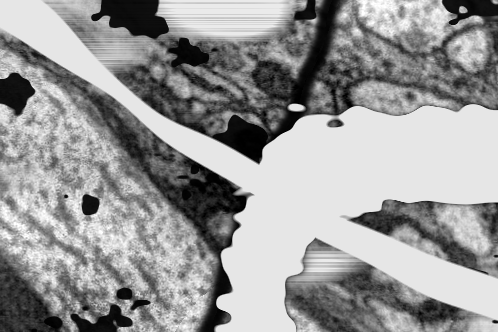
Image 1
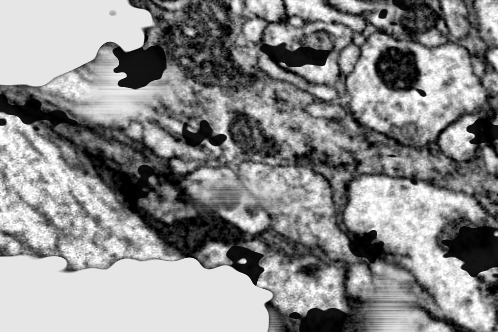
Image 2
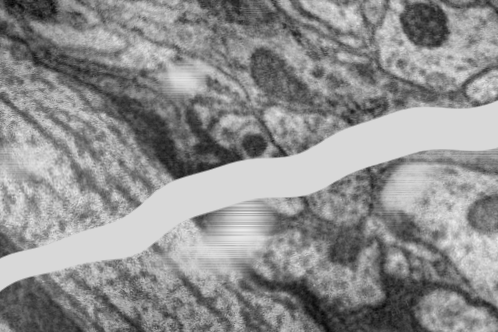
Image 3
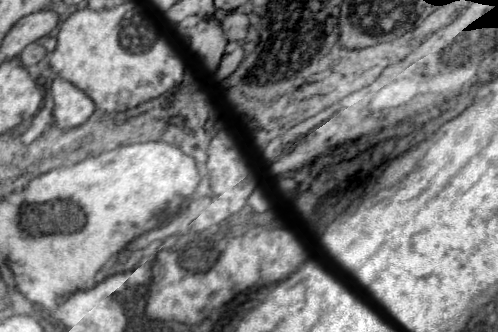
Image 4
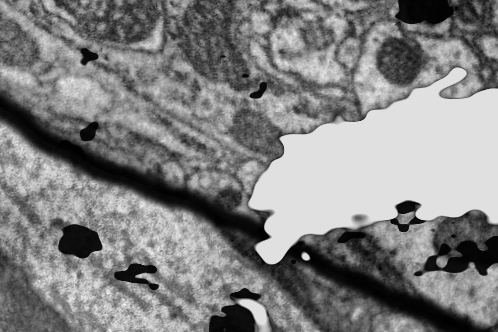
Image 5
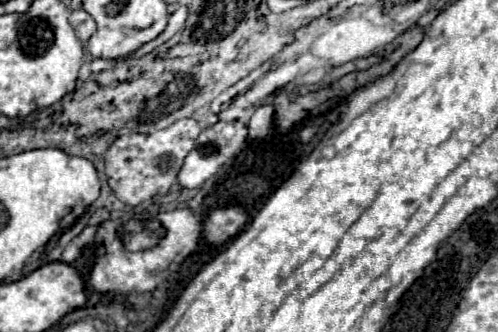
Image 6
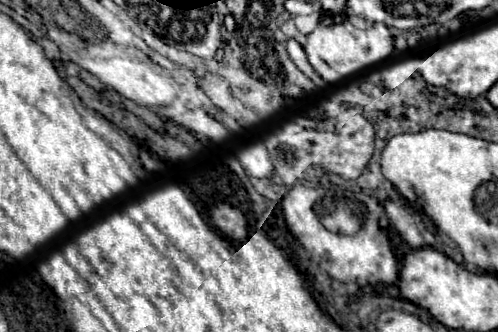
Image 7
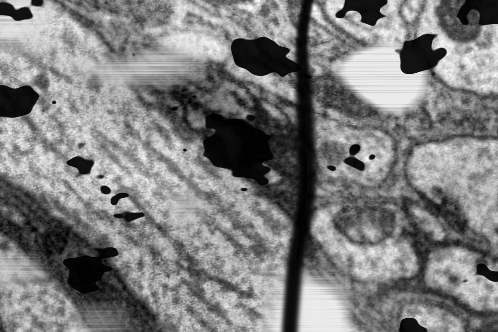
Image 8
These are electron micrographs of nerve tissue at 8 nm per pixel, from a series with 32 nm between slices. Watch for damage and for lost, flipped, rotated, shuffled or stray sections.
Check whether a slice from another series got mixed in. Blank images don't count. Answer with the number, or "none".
none

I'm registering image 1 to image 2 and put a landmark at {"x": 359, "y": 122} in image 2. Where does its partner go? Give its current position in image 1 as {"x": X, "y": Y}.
{"x": 365, "y": 28}

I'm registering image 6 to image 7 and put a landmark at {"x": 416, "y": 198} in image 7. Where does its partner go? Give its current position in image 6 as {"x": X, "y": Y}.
{"x": 65, "y": 219}

